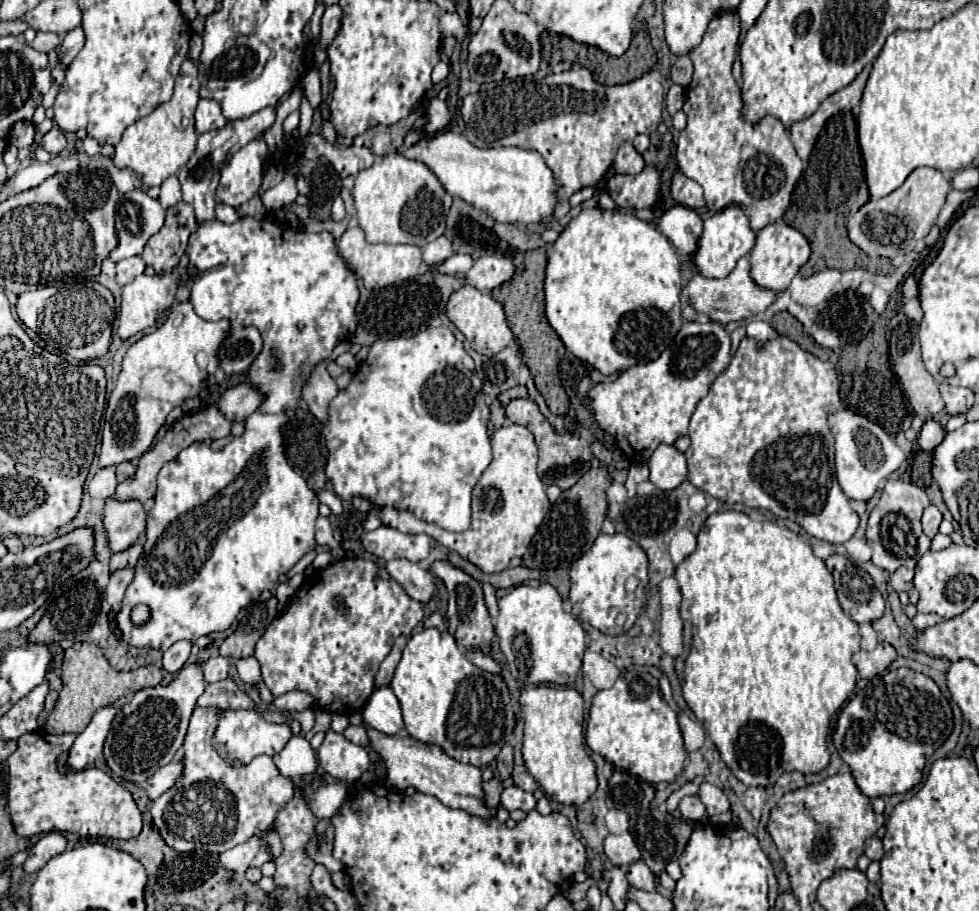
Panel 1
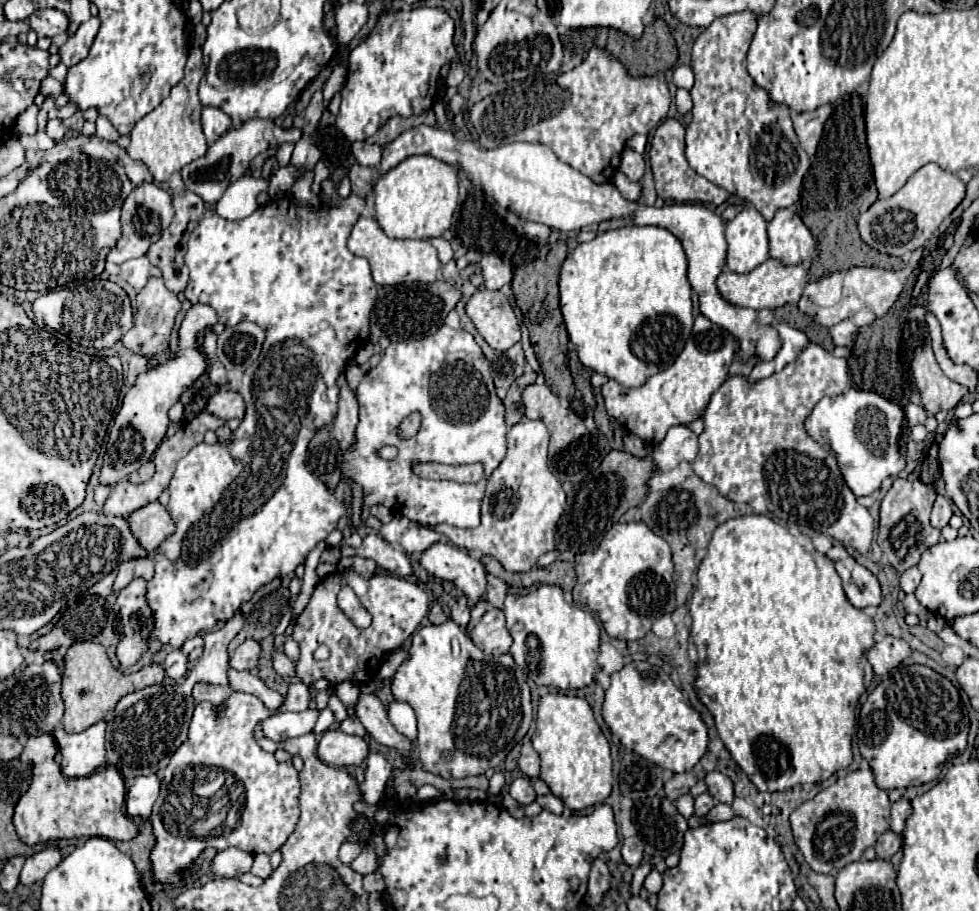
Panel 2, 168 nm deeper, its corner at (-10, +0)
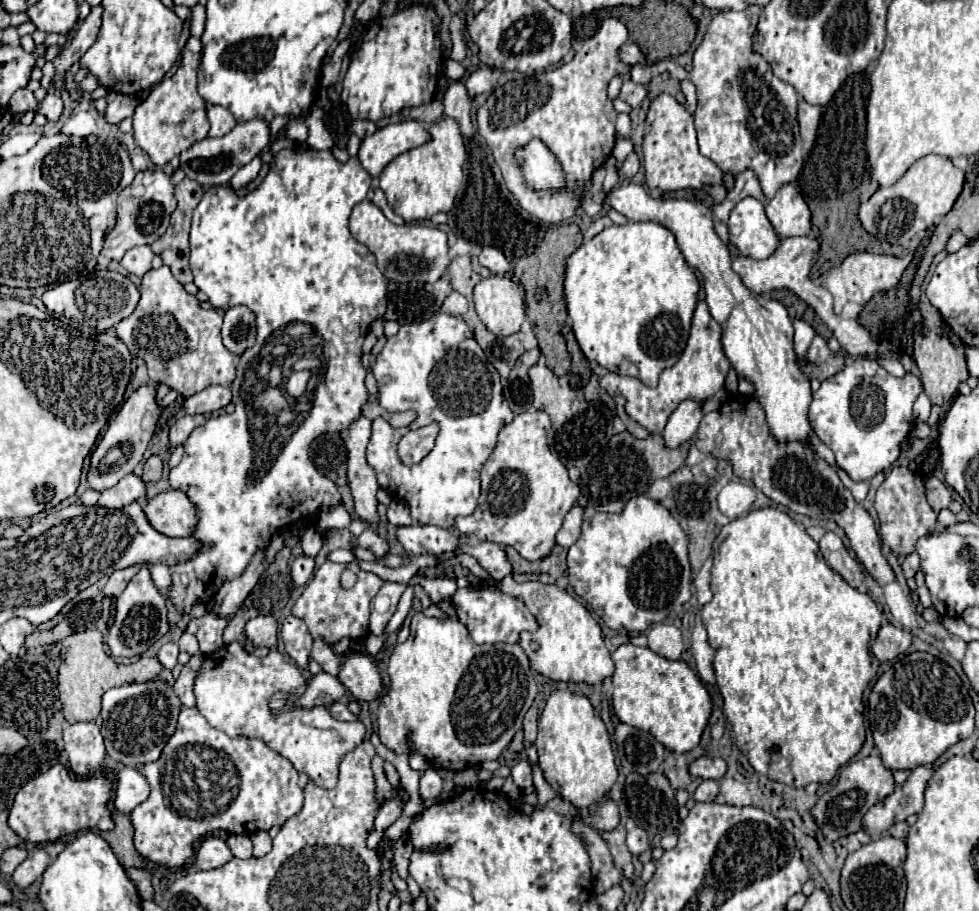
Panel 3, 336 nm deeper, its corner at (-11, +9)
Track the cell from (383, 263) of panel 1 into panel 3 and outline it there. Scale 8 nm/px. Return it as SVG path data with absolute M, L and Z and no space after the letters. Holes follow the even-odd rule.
M362 200L360 204L354 206L350 216L350 232L358 242L362 242L372 250L372 254L378 260L380 272L392 282L398 284L436 282L450 266L446 232L442 232L436 226L424 226L424 224L396 226L370 200Z

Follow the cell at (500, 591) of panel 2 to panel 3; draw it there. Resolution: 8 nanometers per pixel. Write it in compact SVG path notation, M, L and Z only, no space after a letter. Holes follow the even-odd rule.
M480 542L480 544L482 546L462 546L454 554L460 554L460 552L472 554L480 562L480 566L490 572L494 580L502 580L506 574L512 574L512 566L508 562L504 546L500 544L494 546L494 542Z

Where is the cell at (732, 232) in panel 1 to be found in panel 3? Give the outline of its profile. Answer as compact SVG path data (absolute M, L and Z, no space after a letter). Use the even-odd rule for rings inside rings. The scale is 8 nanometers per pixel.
M756 198L740 200L728 220L730 242L742 256L764 260L780 246L780 236L764 214L764 204Z

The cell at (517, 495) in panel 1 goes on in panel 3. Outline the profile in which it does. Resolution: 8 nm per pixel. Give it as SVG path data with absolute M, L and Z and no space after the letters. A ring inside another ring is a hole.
M530 408L514 416L514 420L500 430L498 446L482 468L478 508L472 516L456 518L458 532L502 546L514 546L526 560L540 560L550 554L566 512L580 496L580 486L568 478L566 466L550 452L546 442L548 426L548 414Z

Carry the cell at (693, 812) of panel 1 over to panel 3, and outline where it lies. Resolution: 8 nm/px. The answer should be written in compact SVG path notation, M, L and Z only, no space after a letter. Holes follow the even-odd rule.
M702 780L694 792L696 802L712 802L718 796L718 782L716 780Z

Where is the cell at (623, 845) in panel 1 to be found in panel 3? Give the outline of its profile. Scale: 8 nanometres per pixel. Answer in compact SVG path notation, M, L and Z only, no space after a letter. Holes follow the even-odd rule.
M634 828L628 832L628 838L626 838L626 844L628 844L628 850L638 856L642 852L646 852L650 848L648 844L648 834L642 830L642 828Z

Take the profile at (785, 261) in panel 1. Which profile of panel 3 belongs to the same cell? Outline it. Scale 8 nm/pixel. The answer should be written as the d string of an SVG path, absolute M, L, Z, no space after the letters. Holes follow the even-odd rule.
M784 184L766 204L766 216L782 238L810 232L810 210L796 184Z

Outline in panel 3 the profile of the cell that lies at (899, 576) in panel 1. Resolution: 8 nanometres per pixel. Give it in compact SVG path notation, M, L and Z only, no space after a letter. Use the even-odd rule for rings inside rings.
M916 552L908 554L908 556L904 558L904 562L902 562L904 576L906 576L906 578L914 578L914 574L918 572L918 568L920 568L920 558L918 558L918 554L916 554Z

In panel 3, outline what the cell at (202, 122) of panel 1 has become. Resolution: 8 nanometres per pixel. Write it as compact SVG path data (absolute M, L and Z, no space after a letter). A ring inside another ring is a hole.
M214 104L208 106L208 118L210 118L210 132L208 132L210 136L224 136L236 126L234 116L224 106L214 106Z

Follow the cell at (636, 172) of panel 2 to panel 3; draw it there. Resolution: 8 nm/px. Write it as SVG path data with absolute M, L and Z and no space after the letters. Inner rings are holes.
M630 152L630 154L626 156L622 168L620 168L620 174L622 174L622 178L628 178L628 180L630 180L630 178L638 172L638 168L640 168L640 160L638 160L636 152Z

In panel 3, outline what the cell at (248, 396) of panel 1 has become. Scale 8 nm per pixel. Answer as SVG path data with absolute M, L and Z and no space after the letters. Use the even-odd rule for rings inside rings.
M208 386L202 392L184 400L182 410L186 414L210 414L224 408L232 400L232 392L226 386Z

